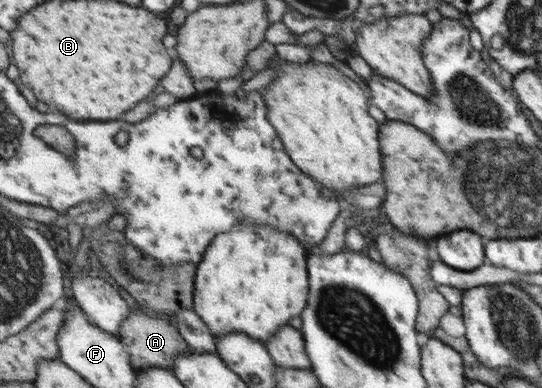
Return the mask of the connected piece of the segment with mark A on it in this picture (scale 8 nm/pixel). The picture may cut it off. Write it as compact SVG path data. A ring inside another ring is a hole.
M144 308L131 309L130 316L121 324L120 337L127 344L128 352L131 354L131 365L139 371L143 368L165 368L173 371L179 354L190 354L195 352L189 342L181 335L178 326L173 327L169 321L151 317L144 313Z

